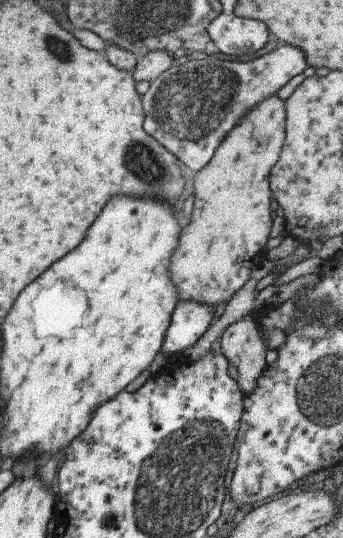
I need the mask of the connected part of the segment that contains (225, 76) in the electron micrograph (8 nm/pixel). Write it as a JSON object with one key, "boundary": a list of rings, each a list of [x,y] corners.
{"boundary":[[[282,45],[272,53],[245,63],[216,59],[216,55],[211,55],[170,66],[150,80],[146,92],[140,95],[143,130],[163,145],[172,157],[197,172],[208,163],[216,146],[237,119],[261,99],[276,94],[289,79],[302,73],[306,67],[304,55],[292,45]]]}

